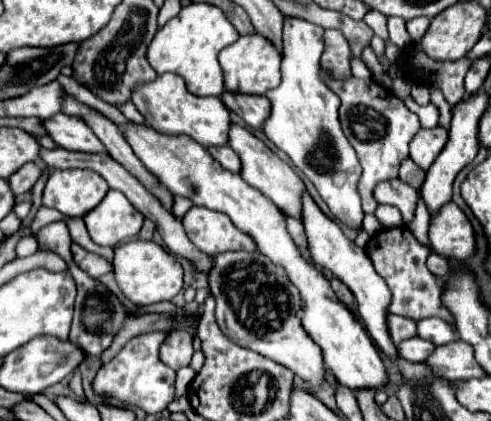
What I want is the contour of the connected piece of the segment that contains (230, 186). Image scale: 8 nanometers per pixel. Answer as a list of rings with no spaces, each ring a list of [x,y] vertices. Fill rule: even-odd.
[[[134,123],[126,127],[124,137],[134,149],[136,157],[144,163],[144,167],[150,173],[158,175],[158,179],[162,179],[162,185],[172,195],[182,195],[198,207],[208,207],[226,213],[240,231],[254,239],[262,255],[266,255],[270,261],[278,263],[286,271],[290,283],[298,287],[302,299],[302,309],[298,311],[302,327],[320,345],[324,353],[324,363],[334,373],[340,385],[346,385],[352,391],[366,387],[380,389],[386,385],[386,367],[380,359],[380,353],[372,345],[372,339],[368,337],[366,329],[336,297],[324,273],[312,261],[302,257],[300,249],[288,233],[286,215],[276,207],[272,199],[266,199],[266,195],[250,187],[238,173],[230,173],[224,167],[218,167],[208,149],[194,143],[186,135],[164,135],[148,125]]]

